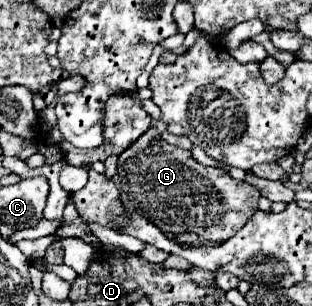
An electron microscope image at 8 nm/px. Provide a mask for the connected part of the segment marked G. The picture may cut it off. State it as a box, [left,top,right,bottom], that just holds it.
[113,130,259,242]

